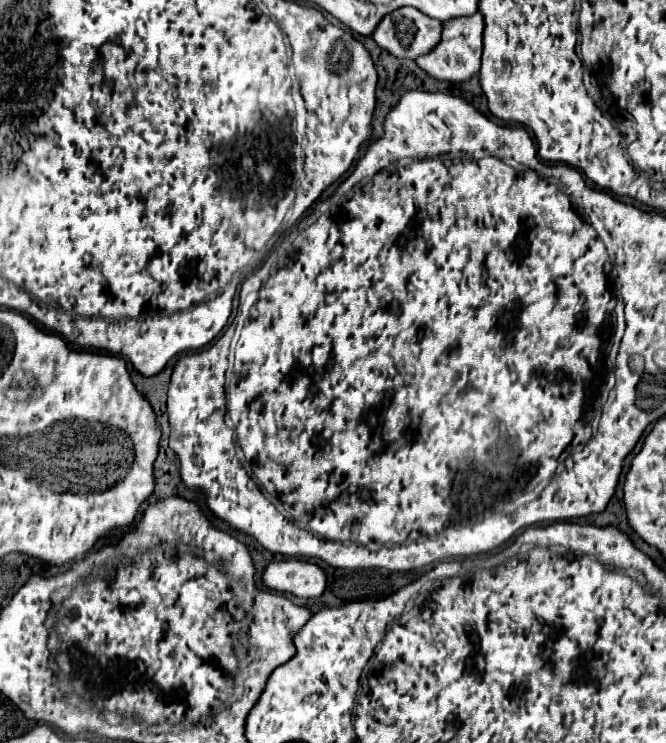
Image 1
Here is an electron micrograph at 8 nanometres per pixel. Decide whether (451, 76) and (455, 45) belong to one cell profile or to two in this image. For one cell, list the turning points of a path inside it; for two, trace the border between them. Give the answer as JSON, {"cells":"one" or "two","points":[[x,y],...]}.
{"cells":"one","points":[[454,70]]}

